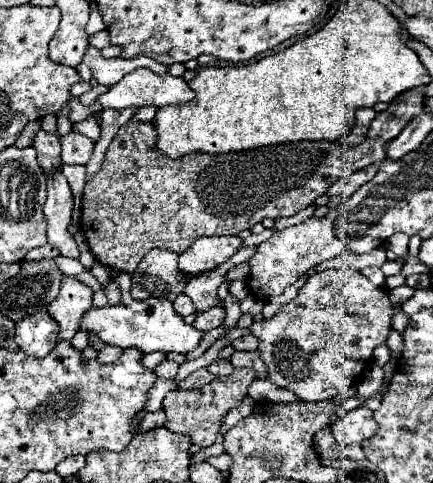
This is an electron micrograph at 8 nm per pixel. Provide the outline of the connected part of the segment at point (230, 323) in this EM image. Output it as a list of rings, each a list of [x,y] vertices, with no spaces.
[[[228,294],[225,299],[224,308],[226,311],[226,326],[223,337],[225,337],[229,332],[231,332],[231,330],[233,330],[237,326],[237,323],[242,315],[240,304],[230,294]]]

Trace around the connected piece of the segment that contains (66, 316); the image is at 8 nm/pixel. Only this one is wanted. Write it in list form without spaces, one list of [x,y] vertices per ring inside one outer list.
[[[63,276],[59,296],[49,304],[49,314],[61,326],[59,340],[71,340],[79,328],[81,316],[91,308],[93,290],[75,276]]]

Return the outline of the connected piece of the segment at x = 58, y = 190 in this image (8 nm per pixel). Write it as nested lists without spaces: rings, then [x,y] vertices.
[[[57,172],[55,178],[47,180],[47,200],[43,206],[45,220],[47,220],[47,238],[49,244],[53,244],[61,256],[79,258],[77,244],[69,234],[71,208],[73,208],[73,198],[71,198],[69,184],[65,176]]]

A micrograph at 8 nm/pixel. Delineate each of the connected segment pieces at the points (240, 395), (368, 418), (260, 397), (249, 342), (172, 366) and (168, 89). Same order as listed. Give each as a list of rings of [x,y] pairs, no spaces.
[[[235,368],[231,376],[223,376],[213,380],[211,384],[205,384],[203,388],[191,388],[191,390],[171,390],[167,392],[163,400],[163,410],[167,416],[165,428],[177,434],[187,434],[193,444],[199,448],[207,448],[215,442],[215,436],[223,424],[225,414],[239,406],[241,400],[247,396],[247,386],[253,382],[253,370],[249,368]]]
[[[359,406],[337,420],[331,430],[337,444],[359,444],[377,432],[377,422],[373,418],[373,410],[369,410],[367,406]]]
[[[255,380],[249,386],[249,396],[255,402],[283,402],[283,404],[291,404],[291,402],[299,402],[299,398],[295,398],[291,392],[279,388],[277,384],[273,384],[271,380]]]
[[[245,334],[245,336],[241,336],[241,338],[237,338],[237,340],[233,340],[233,348],[235,350],[257,350],[257,340],[255,340],[255,336],[253,334]]]
[[[165,360],[165,362],[161,362],[161,364],[155,368],[155,374],[161,376],[161,378],[175,378],[175,376],[177,376],[177,370],[179,370],[179,364],[177,364],[177,362]]]
[[[137,68],[133,72],[129,72],[121,82],[117,82],[115,86],[109,88],[109,92],[101,94],[97,98],[97,102],[101,104],[101,108],[113,108],[113,110],[125,110],[125,108],[143,108],[143,106],[155,106],[155,108],[163,108],[163,106],[175,106],[175,104],[183,104],[195,98],[195,92],[191,92],[191,88],[187,86],[187,82],[183,78],[173,78],[171,74],[165,76],[157,76],[155,72],[147,70],[147,68]]]

